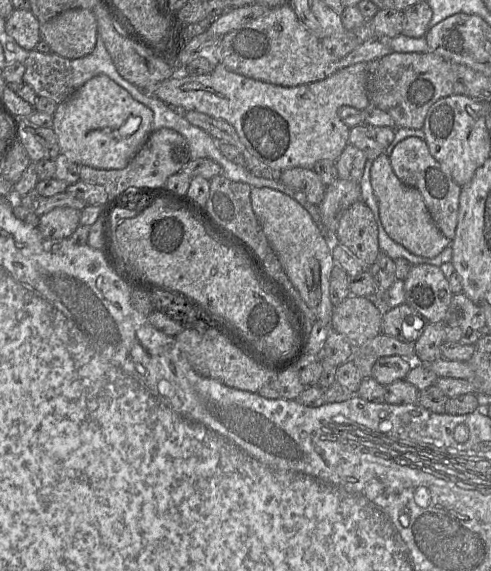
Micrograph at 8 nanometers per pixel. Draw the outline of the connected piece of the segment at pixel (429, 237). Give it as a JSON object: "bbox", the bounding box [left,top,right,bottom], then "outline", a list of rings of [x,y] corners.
{"bbox":[370,153,451,258],"outline":[[[385,153],[372,161],[370,182],[378,202],[381,223],[391,239],[411,253],[425,258],[434,258],[451,245],[434,223],[421,193],[399,180]]]}

